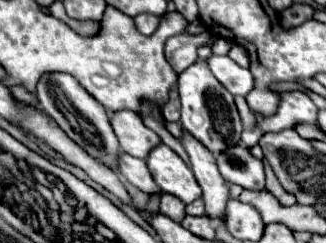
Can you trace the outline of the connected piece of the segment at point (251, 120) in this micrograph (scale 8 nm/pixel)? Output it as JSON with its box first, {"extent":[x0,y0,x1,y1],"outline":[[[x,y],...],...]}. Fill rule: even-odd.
{"extent":[234,96,258,129],"outline":[[[235,96],[234,101],[236,107],[238,107],[238,113],[240,113],[240,119],[242,119],[244,129],[254,129],[254,127],[258,127],[256,113],[254,113],[254,111],[250,111],[250,107],[248,107],[246,99],[244,99],[243,96]]]}

